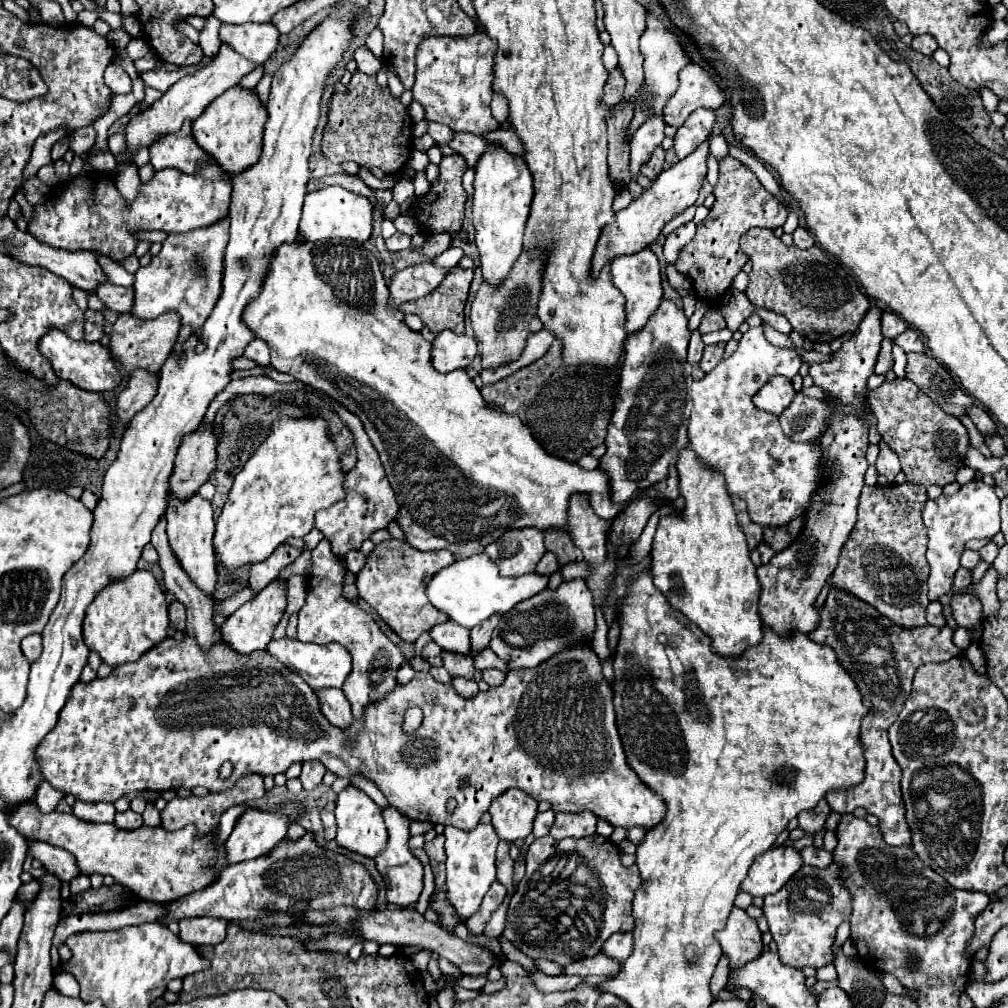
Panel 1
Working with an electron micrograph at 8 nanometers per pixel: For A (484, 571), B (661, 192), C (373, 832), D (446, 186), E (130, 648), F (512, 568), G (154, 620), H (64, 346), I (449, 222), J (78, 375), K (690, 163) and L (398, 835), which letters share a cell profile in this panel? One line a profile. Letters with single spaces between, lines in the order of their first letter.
A
B K
C
D I
E G
F
H J
L

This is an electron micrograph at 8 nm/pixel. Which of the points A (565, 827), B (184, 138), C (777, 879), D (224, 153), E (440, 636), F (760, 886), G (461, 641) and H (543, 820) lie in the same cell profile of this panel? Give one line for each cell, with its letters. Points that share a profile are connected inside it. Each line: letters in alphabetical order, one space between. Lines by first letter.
A
B
C F
D
E G
H

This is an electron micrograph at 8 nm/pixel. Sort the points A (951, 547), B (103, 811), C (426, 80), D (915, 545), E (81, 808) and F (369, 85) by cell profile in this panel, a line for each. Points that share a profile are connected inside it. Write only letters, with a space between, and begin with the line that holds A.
A
B E
C
D
F

